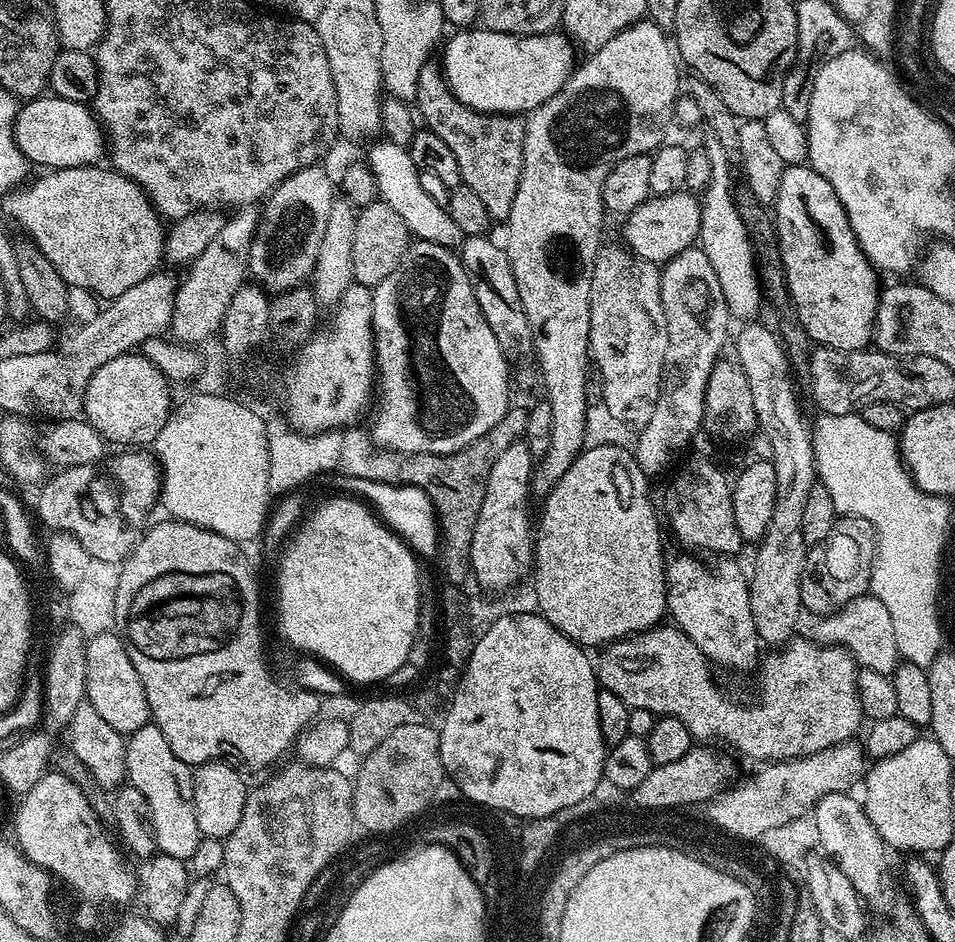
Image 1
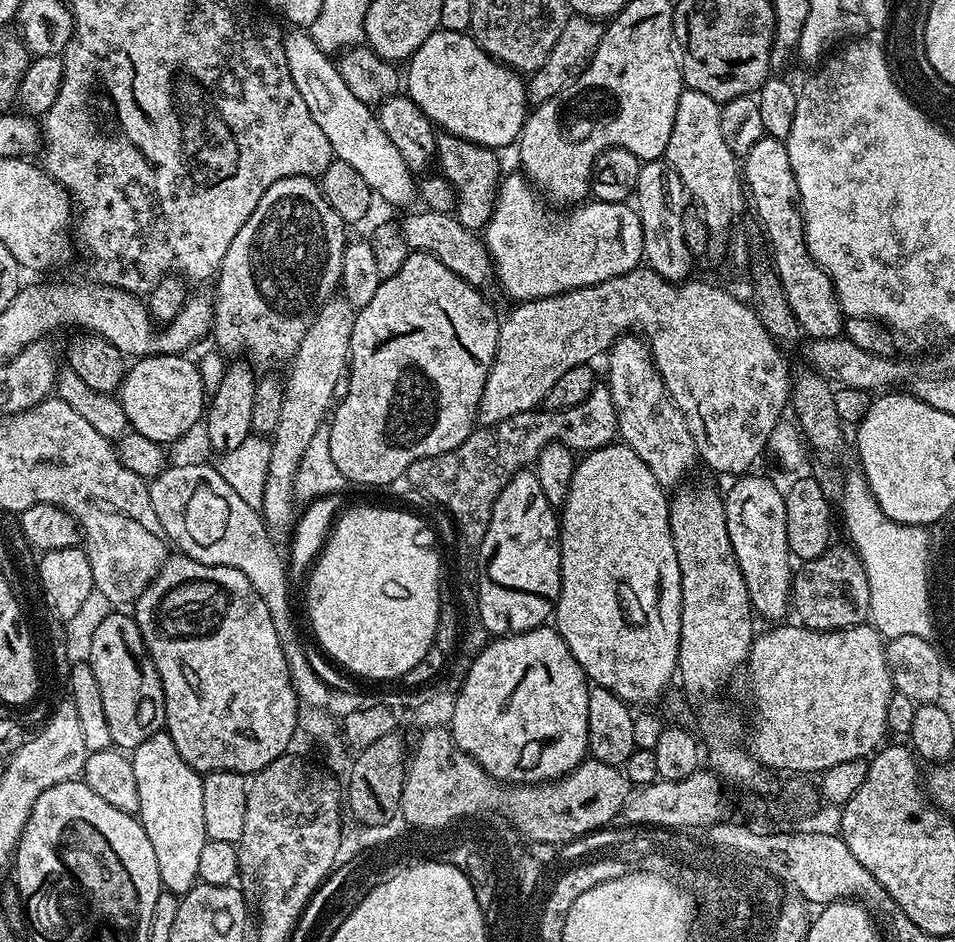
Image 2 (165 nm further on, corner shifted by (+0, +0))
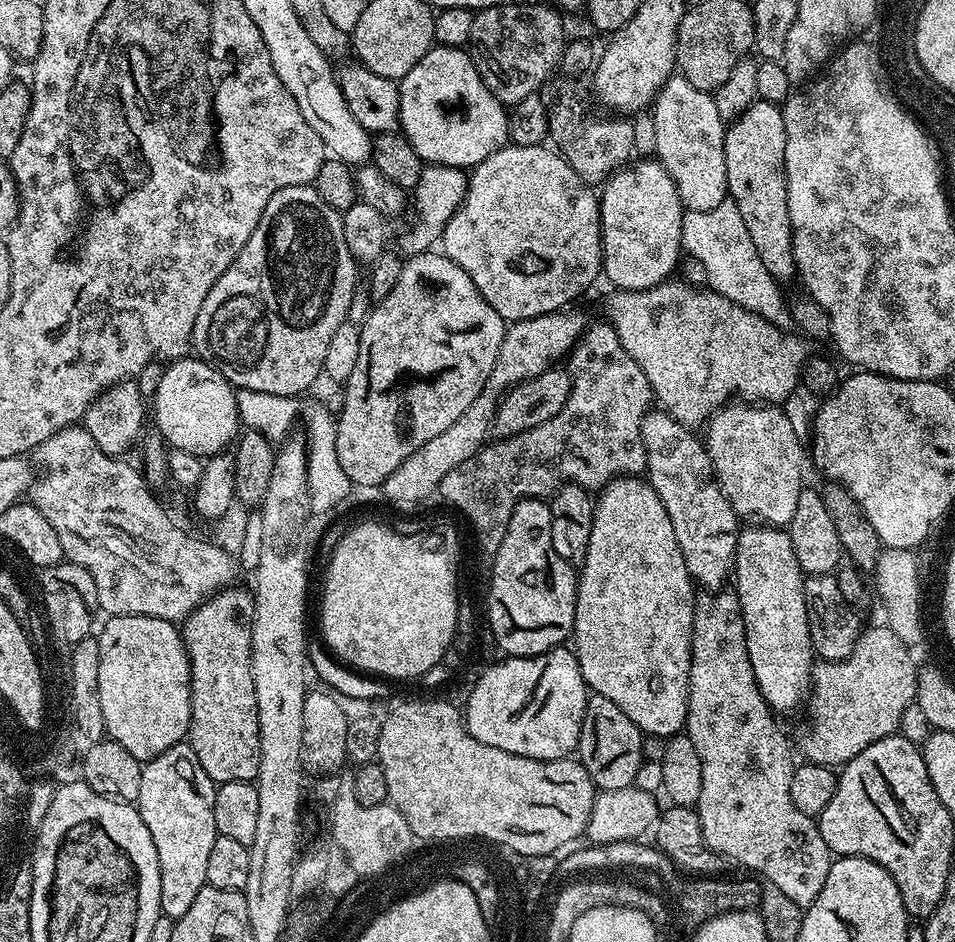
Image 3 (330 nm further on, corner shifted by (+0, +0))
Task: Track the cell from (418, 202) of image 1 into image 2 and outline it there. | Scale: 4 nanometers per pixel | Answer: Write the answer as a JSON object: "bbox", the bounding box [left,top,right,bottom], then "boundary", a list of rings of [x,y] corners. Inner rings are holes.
{"bbox":[284,30,418,204],"boundary":[[[304,30],[289,31],[284,37],[286,62],[290,66],[290,74],[294,78],[294,86],[298,86],[298,94],[310,106],[310,114],[314,114],[314,122],[322,129],[322,134],[330,138],[330,146],[335,159],[350,162],[362,178],[372,187],[373,193],[380,196],[388,204],[408,204],[418,196],[418,184],[412,176],[413,169],[398,154],[398,149],[390,138],[386,138],[386,130],[382,130],[377,113],[369,105],[362,103],[342,82],[337,61],[312,41],[311,35]]]}

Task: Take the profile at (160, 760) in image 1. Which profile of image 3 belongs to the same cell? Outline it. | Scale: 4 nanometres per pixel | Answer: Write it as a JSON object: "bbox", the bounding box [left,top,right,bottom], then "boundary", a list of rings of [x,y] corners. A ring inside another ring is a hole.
{"bbox":[138,744,217,918],"boundary":[[[176,744],[142,767],[142,790],[138,811],[154,838],[160,867],[160,911],[178,918],[190,910],[194,898],[208,883],[206,865],[216,841],[214,794],[217,785],[202,770],[192,745]]]}

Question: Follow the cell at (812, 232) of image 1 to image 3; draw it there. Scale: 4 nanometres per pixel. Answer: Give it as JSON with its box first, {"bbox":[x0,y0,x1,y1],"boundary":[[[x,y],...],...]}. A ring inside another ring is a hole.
{"bbox":[724,99,797,282],"boundary":[[[757,99],[724,133],[728,196],[746,224],[758,256],[777,282],[797,275],[792,253],[792,227],[788,205],[788,175],[784,173],[786,126],[777,105]]]}

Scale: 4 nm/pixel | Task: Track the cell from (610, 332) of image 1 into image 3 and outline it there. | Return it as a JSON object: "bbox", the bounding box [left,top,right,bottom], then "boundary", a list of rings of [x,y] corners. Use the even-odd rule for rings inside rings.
{"bbox":[640,410,738,589],"boundary":[[[650,410],[644,415],[640,433],[648,455],[646,479],[670,514],[688,572],[699,587],[704,587],[701,589],[723,589],[736,562],[738,517],[714,479],[705,441],[663,410]]]}

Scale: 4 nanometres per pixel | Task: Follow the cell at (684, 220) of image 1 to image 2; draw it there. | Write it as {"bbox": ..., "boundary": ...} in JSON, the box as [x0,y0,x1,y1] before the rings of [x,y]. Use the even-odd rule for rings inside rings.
{"bbox":[482,175,644,302],"boundary":[[[505,175],[501,179],[500,190],[496,193],[496,205],[490,222],[482,229],[482,239],[492,256],[496,279],[505,297],[513,296],[513,301],[523,302],[558,296],[562,292],[606,282],[641,267],[644,260],[643,228],[639,214],[631,203],[615,204],[592,198],[571,210],[556,211],[560,213],[551,210],[556,211],[549,207],[545,197],[527,176]]]}

